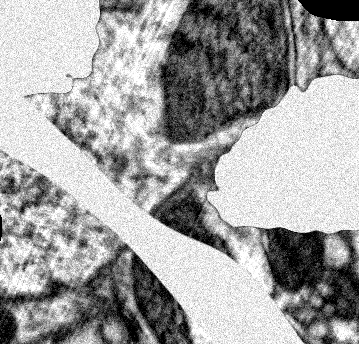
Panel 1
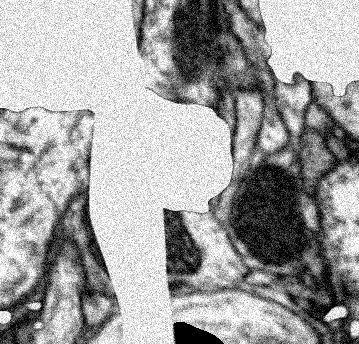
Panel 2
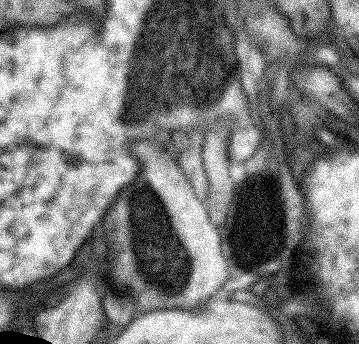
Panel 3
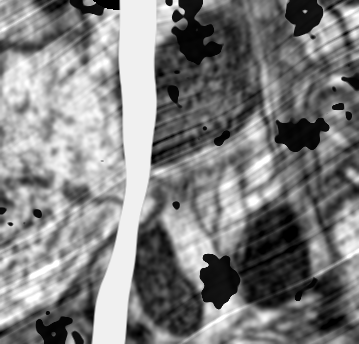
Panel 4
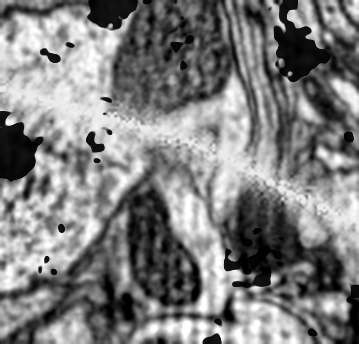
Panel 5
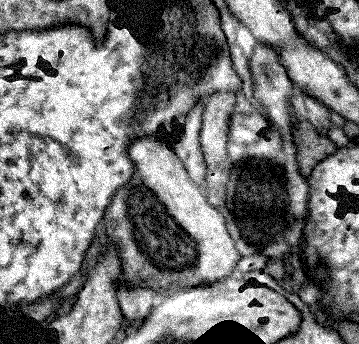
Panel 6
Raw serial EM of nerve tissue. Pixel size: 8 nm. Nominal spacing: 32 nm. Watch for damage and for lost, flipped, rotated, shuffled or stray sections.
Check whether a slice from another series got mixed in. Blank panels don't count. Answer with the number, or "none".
none

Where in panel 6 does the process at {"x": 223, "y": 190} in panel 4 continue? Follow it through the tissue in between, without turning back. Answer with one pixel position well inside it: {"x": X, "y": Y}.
{"x": 214, "y": 135}

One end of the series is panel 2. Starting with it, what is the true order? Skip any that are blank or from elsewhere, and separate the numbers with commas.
2, 6, 3, 4, 5, 1

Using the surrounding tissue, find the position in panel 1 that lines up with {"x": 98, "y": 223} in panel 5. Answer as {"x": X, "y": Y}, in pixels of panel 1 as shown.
{"x": 107, "y": 250}

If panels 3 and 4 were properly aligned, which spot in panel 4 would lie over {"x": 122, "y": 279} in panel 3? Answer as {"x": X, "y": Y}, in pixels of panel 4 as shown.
{"x": 135, "y": 320}

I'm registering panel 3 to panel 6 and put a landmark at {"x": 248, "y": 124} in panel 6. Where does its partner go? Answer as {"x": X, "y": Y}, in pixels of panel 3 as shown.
{"x": 248, "y": 139}

